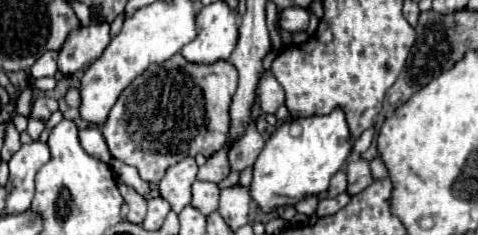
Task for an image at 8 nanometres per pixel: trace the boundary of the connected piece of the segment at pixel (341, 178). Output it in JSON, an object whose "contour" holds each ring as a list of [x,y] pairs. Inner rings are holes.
{"contour":[[[341,169],[341,173],[337,173],[337,177],[333,177],[329,189],[327,189],[327,197],[337,197],[339,193],[345,193],[347,191],[347,173],[345,169]]]}

